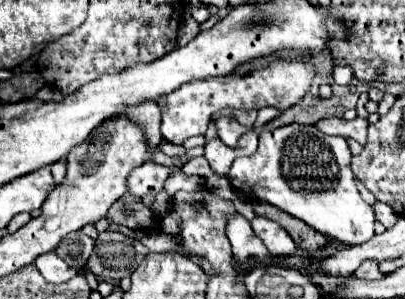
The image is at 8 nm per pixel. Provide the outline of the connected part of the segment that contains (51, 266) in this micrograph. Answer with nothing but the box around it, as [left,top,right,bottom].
[35,252,81,282]

